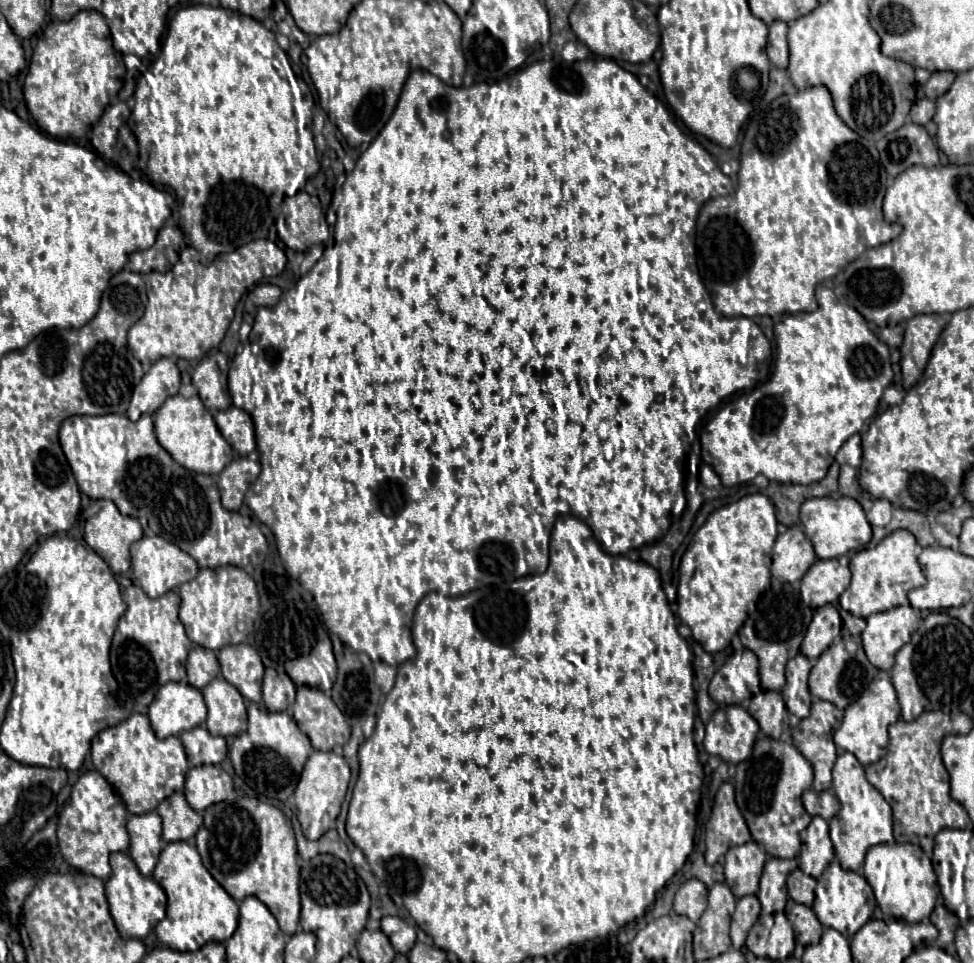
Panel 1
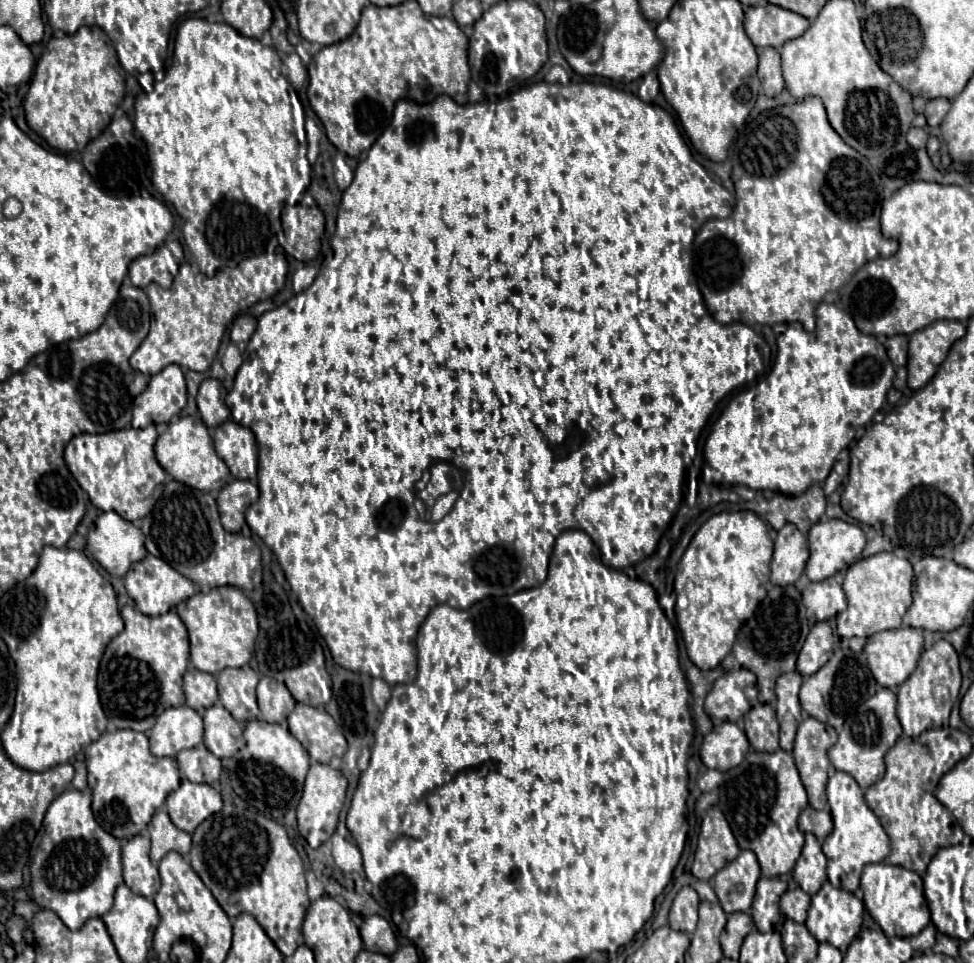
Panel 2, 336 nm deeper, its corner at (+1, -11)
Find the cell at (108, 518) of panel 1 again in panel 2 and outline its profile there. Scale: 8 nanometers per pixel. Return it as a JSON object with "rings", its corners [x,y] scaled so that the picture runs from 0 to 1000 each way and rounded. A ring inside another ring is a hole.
{"rings":[[[118,531],[104,533],[95,547],[89,553],[89,572],[93,578],[116,599],[126,599],[134,585],[145,583],[151,576],[151,570],[148,566],[149,556],[145,553],[143,547],[139,547],[134,541],[122,537]]]}

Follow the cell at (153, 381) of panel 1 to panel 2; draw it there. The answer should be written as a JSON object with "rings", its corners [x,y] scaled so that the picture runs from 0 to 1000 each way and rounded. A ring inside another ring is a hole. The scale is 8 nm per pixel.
{"rings":[[[174,379],[165,387],[153,394],[151,404],[139,412],[137,443],[147,445],[151,441],[174,439],[180,435],[192,418],[190,391],[184,379]]]}

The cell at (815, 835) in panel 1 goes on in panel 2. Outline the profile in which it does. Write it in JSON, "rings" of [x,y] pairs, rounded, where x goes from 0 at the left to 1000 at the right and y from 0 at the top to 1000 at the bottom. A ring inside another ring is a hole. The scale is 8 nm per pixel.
{"rings":[[[829,865],[826,880],[814,902],[814,913],[826,927],[837,929],[843,923],[843,919],[849,915],[847,900],[849,900],[849,890],[843,884],[843,875],[837,871],[835,865]]]}

